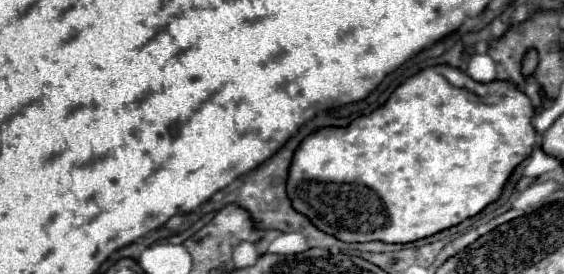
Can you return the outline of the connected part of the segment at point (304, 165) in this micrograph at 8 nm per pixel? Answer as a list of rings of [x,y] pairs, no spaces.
[[[450,65],[426,67],[420,73],[408,77],[402,85],[398,85],[394,89],[394,93],[388,97],[388,101],[382,107],[374,109],[370,115],[362,115],[362,117],[350,121],[346,127],[322,127],[322,129],[314,131],[314,135],[308,135],[294,151],[294,159],[290,163],[290,175],[286,181],[286,195],[298,213],[306,215],[320,231],[334,235],[340,241],[348,241],[348,243],[364,243],[364,241],[412,243],[412,241],[430,237],[442,229],[462,223],[464,219],[480,213],[488,203],[492,203],[500,197],[514,167],[532,155],[532,149],[536,145],[536,131],[532,127],[532,117],[534,117],[534,105],[530,103],[526,93],[522,93],[520,89],[512,87],[506,81],[476,83],[464,71],[454,69]]]

